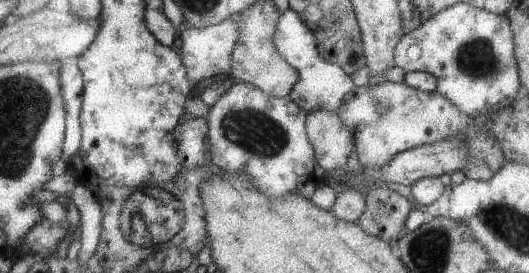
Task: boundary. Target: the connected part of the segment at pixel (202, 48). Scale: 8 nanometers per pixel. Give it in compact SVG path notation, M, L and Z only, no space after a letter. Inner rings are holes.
M233 17L206 28L185 27L180 33L183 63L188 69L188 78L191 85L197 85L201 79L211 79L211 77L222 77L232 75L233 52L240 38L240 27Z

